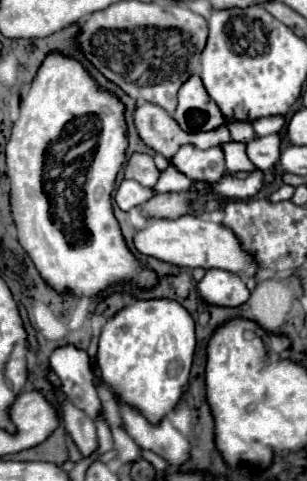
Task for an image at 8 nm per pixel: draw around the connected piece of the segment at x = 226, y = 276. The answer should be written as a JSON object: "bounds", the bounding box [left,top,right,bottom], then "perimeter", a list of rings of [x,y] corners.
{"bounds":[198,269,250,307],"perimeter":[[[208,269],[204,279],[198,283],[198,293],[206,303],[226,307],[242,305],[250,295],[242,277],[224,269]]]}

